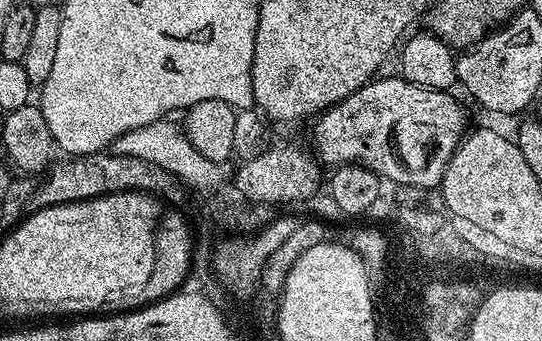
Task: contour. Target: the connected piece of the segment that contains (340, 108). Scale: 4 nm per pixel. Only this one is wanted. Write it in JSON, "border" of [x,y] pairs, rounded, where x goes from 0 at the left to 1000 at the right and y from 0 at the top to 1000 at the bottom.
{"border":[[[736,220],[697,223],[662,267],[640,279],[576,358],[576,446],[594,487],[672,484],[701,522],[729,537],[764,543],[769,551],[804,557],[812,545],[832,455],[860,399],[858,320],[819,261],[782,261],[766,243],[751,243]]]}

